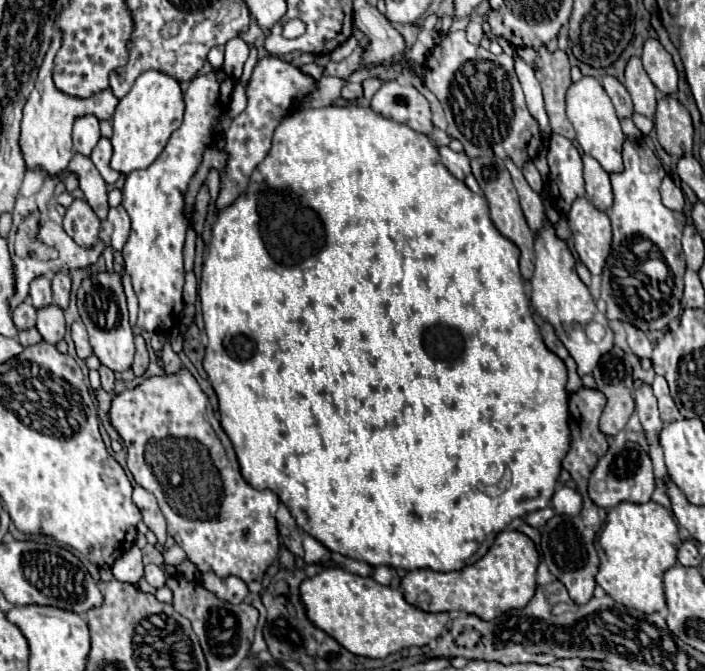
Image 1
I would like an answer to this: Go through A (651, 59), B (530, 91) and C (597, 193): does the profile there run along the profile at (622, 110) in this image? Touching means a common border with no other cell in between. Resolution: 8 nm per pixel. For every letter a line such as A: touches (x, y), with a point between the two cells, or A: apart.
A: apart
B: apart
C: apart

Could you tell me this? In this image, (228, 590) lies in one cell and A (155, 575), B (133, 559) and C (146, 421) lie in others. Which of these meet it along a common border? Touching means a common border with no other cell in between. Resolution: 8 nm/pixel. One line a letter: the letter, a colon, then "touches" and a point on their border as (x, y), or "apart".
A: apart
B: apart
C: touches (225, 575)

